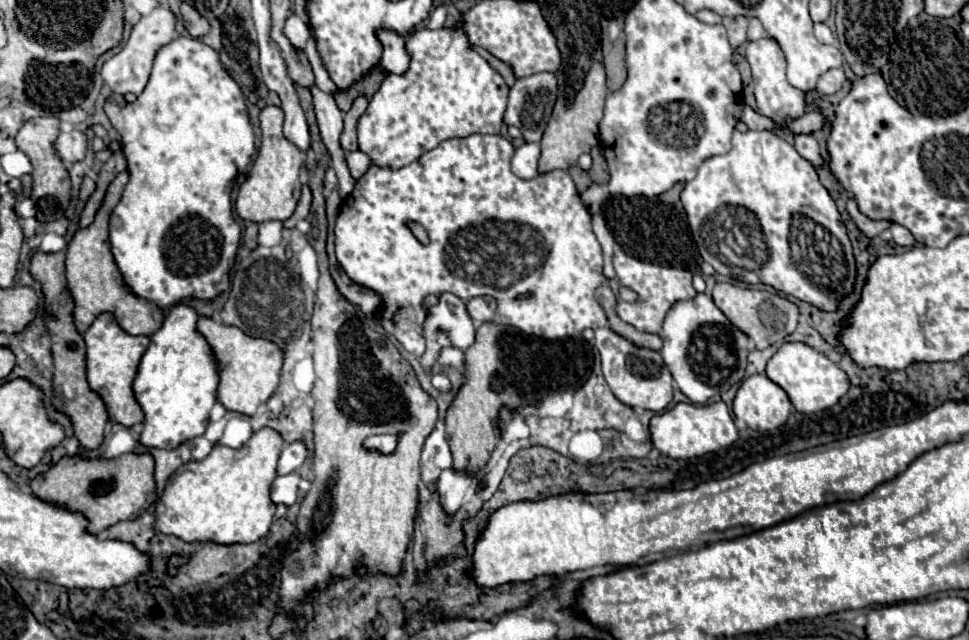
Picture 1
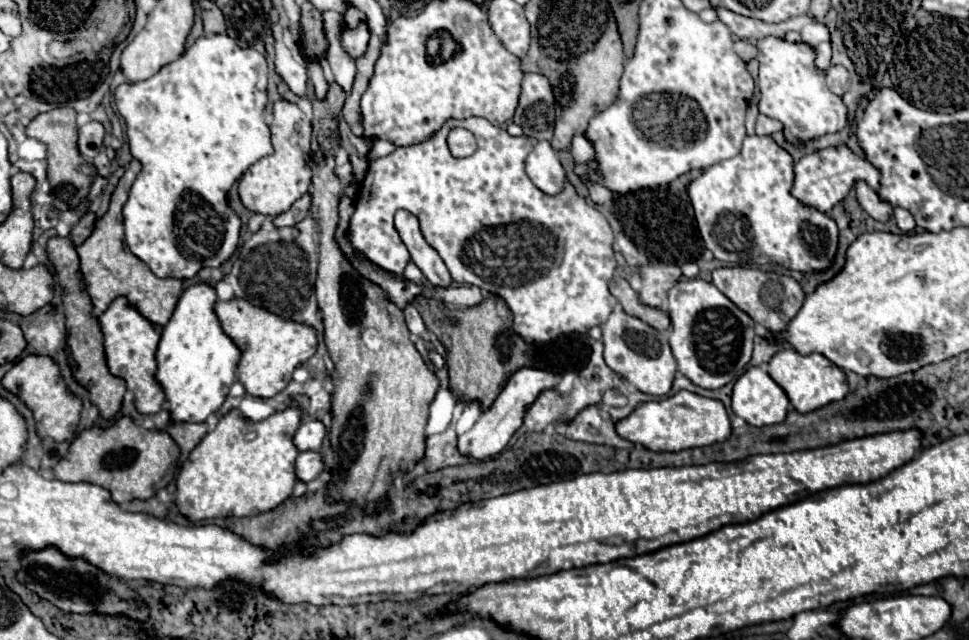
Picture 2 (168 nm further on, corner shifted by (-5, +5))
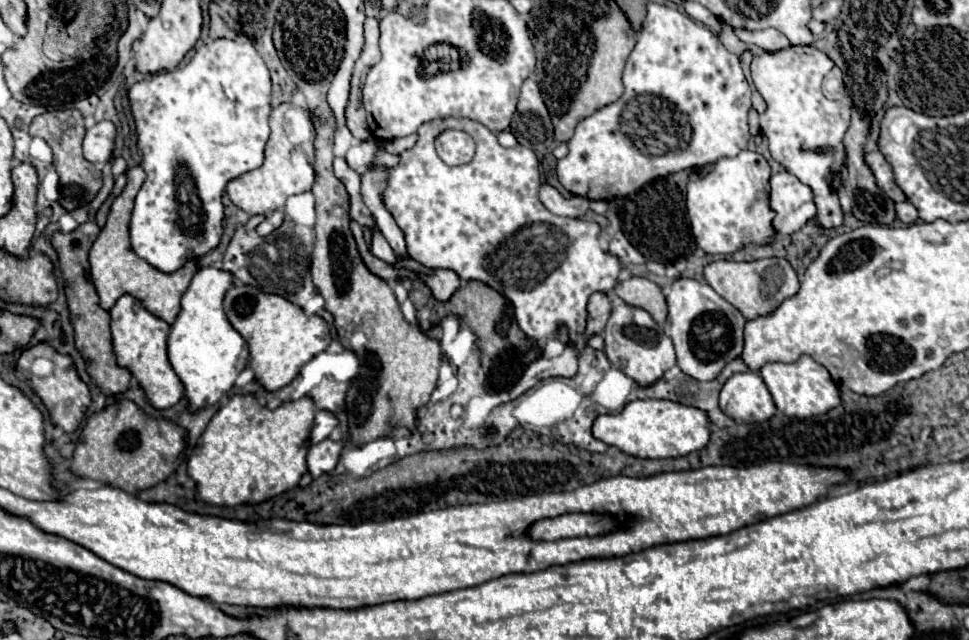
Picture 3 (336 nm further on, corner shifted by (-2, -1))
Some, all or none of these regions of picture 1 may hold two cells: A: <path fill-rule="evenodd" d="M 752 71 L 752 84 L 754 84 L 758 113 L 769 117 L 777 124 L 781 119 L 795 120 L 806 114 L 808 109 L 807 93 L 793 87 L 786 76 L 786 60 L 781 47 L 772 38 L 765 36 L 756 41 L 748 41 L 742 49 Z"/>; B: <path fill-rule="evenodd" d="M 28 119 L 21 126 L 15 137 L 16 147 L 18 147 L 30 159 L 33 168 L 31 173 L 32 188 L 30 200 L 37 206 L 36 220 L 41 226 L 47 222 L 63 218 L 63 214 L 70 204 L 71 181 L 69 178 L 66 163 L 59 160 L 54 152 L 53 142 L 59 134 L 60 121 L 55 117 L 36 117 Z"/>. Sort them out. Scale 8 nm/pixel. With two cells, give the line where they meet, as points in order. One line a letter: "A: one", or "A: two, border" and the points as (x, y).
A: one
B: one

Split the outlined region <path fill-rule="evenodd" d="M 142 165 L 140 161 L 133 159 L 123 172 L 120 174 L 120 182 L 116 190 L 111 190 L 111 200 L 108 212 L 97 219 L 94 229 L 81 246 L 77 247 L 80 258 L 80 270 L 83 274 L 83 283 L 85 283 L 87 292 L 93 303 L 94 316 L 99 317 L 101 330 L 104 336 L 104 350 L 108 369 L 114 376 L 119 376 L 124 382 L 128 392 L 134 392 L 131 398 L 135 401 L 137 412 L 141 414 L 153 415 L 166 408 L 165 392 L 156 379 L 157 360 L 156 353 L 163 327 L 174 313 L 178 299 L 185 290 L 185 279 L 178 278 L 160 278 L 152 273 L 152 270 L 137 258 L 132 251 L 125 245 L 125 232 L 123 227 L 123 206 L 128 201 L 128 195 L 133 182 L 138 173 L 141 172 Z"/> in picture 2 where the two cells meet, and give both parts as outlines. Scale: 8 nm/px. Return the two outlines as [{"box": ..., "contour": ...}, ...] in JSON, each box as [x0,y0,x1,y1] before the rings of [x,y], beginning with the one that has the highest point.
[{"box":[77,159,185,327],"contour":[[[133,159],[120,174],[120,182],[116,190],[111,190],[111,200],[108,212],[97,219],[94,229],[81,246],[77,247],[80,258],[80,270],[83,274],[87,292],[93,303],[94,316],[102,316],[110,303],[118,296],[125,296],[135,308],[154,324],[163,327],[174,313],[178,299],[185,290],[185,279],[160,278],[152,273],[152,270],[137,258],[125,245],[125,232],[123,227],[123,206],[128,201],[128,195],[138,173],[141,172],[140,161]]]},{"box":[99,296,166,415],"contour":[[[118,296],[110,303],[106,312],[99,316],[101,330],[104,336],[104,350],[108,369],[114,376],[119,376],[124,382],[128,392],[134,392],[131,398],[135,401],[137,412],[153,415],[166,408],[165,392],[156,379],[157,360],[156,353],[163,326],[150,322],[137,308],[130,304],[125,296]]]}]

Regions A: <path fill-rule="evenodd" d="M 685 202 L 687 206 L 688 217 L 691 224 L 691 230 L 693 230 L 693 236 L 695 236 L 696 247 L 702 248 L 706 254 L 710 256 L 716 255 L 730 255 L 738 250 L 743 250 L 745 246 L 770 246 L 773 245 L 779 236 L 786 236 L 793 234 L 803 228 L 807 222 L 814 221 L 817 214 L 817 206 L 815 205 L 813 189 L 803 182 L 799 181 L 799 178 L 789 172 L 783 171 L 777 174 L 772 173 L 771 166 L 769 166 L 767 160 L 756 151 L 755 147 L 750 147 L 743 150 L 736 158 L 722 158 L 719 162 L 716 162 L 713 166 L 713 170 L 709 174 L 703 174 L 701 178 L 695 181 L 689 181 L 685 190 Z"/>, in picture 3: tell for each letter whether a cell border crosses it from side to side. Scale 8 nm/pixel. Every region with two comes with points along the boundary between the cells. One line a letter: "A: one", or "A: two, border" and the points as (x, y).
A: two, border (772, 173), (769, 179), (768, 200), (775, 213), (772, 225), (779, 235)

